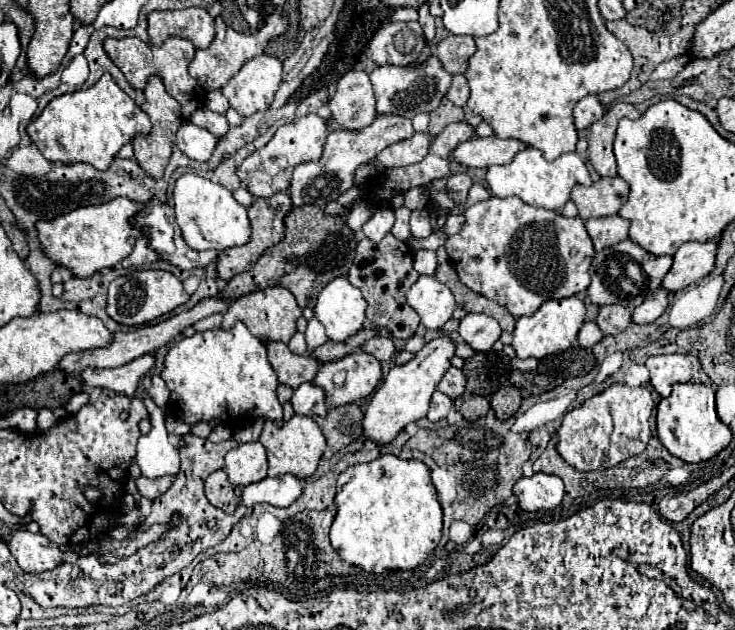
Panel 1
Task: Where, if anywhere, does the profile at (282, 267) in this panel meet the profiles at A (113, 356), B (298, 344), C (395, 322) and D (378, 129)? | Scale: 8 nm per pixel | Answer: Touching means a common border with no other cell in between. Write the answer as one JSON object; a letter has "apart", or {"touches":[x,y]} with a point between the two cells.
{"A":{"touches":[222,299]},"B":"apart","C":{"touches":[353,257]},"D":{"touches":[309,204]}}

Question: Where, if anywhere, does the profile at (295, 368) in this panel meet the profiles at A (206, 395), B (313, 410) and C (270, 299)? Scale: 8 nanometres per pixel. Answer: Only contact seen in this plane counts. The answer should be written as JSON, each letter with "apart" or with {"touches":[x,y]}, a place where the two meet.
{"A":{"touches":[271,365]},"B":{"touches":[302,383]},"C":{"touches":[277,341]}}

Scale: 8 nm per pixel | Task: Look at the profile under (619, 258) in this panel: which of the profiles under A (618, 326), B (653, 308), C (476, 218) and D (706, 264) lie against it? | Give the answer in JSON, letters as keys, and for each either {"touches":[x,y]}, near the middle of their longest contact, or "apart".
{"A":{"touches":[619,304]},"B":{"touches":[645,297]},"C":{"touches":[588,271]},"D":{"touches":[666,272]}}

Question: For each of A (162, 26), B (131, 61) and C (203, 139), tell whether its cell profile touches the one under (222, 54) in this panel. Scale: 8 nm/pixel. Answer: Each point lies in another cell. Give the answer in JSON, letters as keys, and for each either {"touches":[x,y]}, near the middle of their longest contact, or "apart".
{"A":{"touches":[213,39]},"B":{"touches":[191,75]},"C":"apart"}

